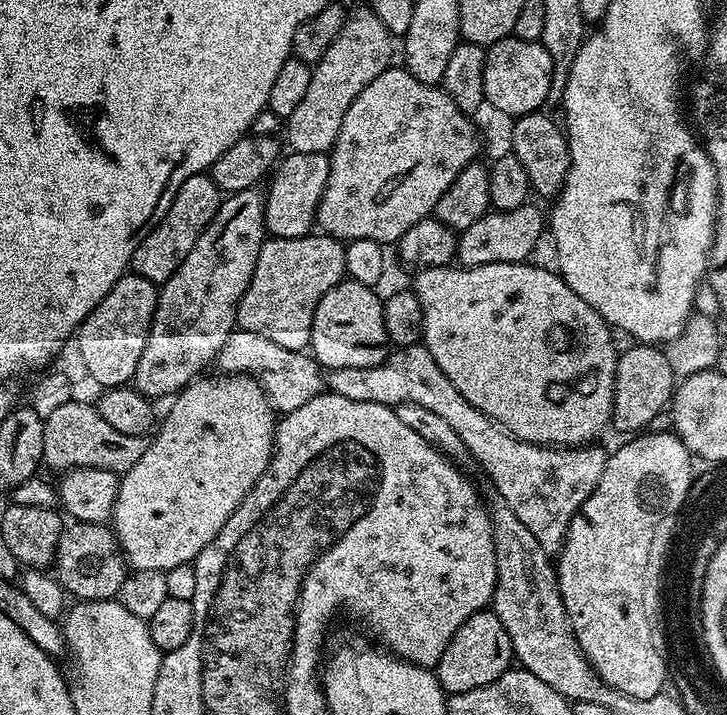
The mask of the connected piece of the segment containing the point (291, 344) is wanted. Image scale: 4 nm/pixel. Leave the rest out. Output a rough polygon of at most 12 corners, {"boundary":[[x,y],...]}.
{"boundary":[[332,236],[268,238],[239,331],[311,345],[314,310],[345,279]]}

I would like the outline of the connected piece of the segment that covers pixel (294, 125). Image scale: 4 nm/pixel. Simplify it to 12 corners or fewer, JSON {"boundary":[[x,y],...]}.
{"boundary":[[371,8],[345,19],[286,118],[292,152],[331,153],[350,102],[393,63]]}

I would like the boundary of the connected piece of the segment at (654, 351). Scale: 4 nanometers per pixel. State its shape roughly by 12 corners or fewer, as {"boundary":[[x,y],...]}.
{"boundary":[[639,342],[616,358],[611,427],[640,434],[671,405],[667,354]]}

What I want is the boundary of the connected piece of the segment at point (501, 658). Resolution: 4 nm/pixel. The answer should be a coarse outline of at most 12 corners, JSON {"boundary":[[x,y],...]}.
{"boundary":[[492,610],[475,612],[435,666],[445,693],[494,682],[513,667]]}

